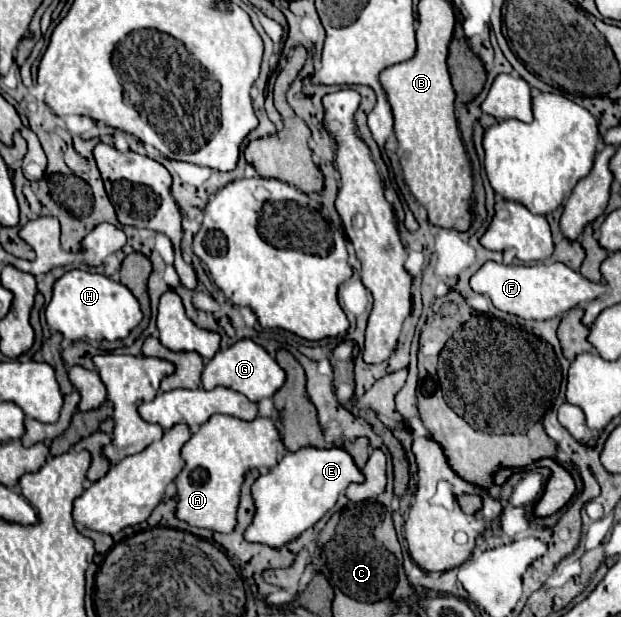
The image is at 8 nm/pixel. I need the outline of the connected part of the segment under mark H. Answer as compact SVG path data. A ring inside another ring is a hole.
M71 270L63 274L53 286L53 298L45 308L45 320L49 328L63 334L71 342L83 338L89 340L119 340L125 338L139 322L143 314L137 298L121 282L113 282L107 276L91 274L83 270Z

